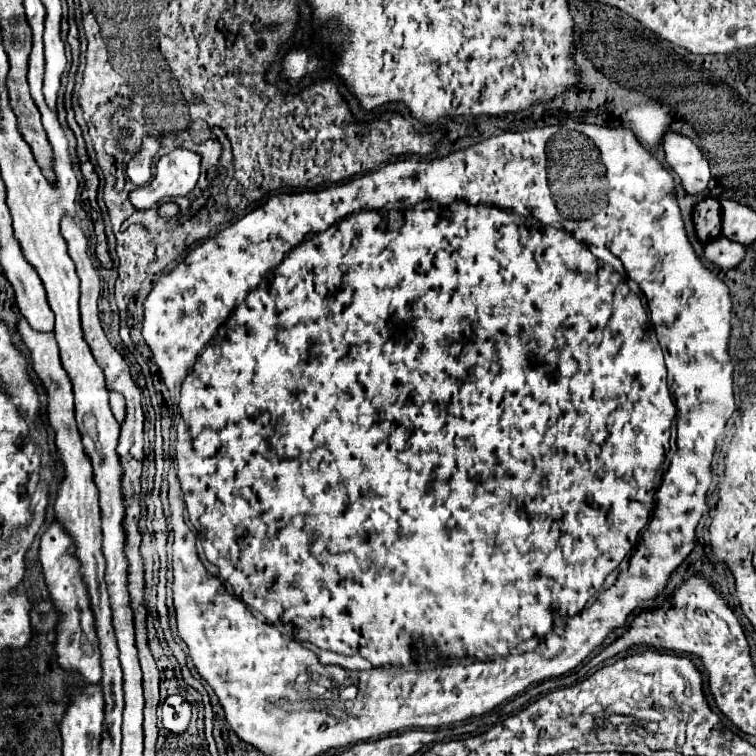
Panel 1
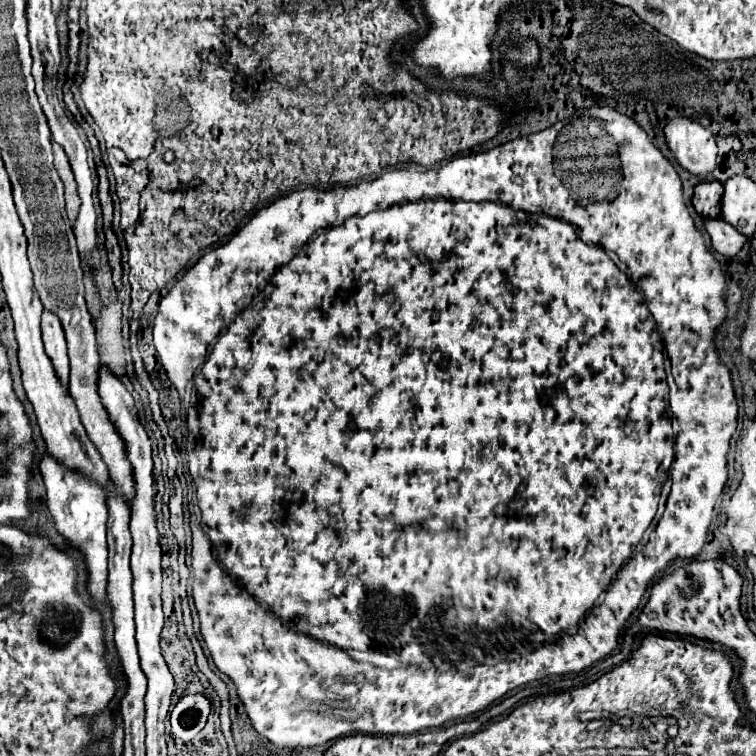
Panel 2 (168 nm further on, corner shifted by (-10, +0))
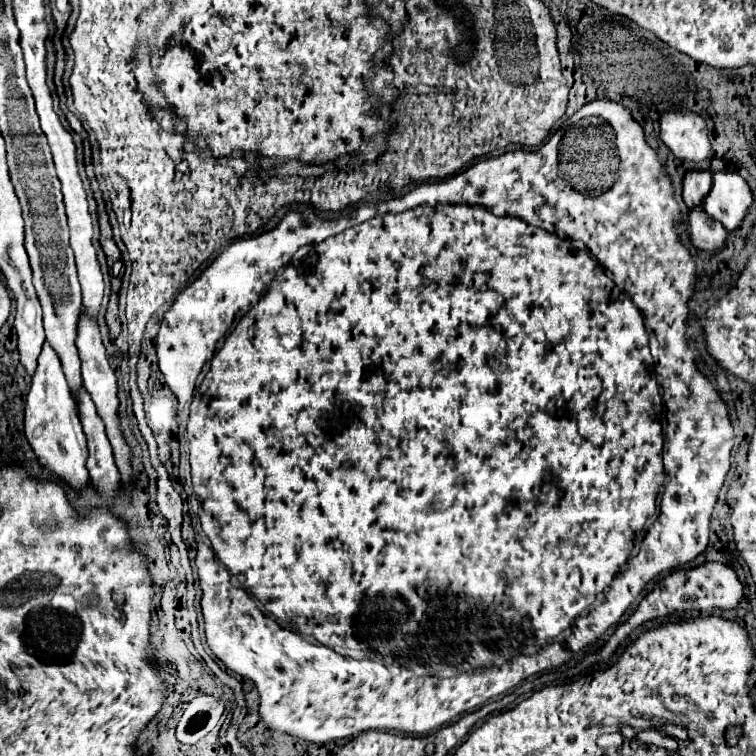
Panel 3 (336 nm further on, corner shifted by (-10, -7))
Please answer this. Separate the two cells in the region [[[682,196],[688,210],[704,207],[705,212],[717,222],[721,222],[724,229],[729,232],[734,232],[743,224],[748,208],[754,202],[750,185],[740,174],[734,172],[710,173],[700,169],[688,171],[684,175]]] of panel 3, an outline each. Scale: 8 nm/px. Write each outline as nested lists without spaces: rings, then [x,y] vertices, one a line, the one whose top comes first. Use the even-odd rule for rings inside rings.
[[[696,169],[688,171],[683,180],[683,201],[691,208],[703,207],[704,199],[712,188],[713,173]]]
[[[734,172],[713,173],[712,188],[703,207],[708,215],[734,232],[743,224],[748,208],[754,202],[750,185],[740,174]]]

